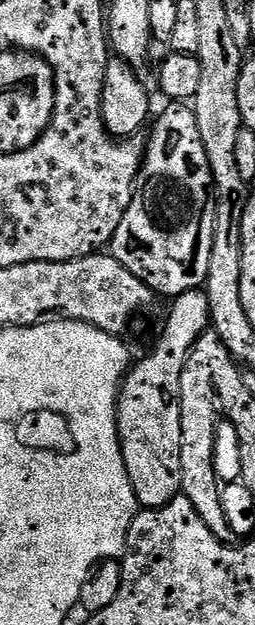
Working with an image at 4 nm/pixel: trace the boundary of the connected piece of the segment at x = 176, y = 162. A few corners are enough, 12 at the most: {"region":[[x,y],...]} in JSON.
{"region":[[194,108],[151,133],[110,256],[203,289],[217,203]]}

